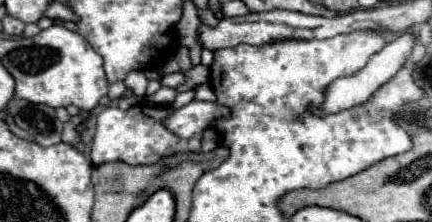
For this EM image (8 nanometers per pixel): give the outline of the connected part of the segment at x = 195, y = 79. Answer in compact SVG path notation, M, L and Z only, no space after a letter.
M196 65L196 67L190 67L186 71L186 81L182 85L176 87L176 91L190 91L202 83L208 81L208 75L210 75L210 69L204 67L204 65Z

